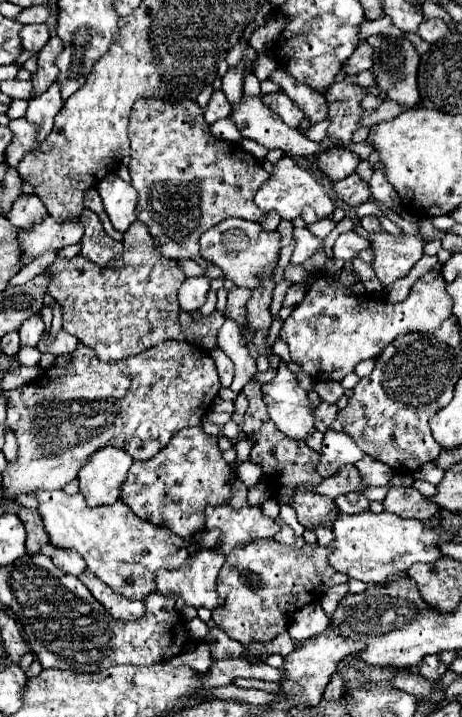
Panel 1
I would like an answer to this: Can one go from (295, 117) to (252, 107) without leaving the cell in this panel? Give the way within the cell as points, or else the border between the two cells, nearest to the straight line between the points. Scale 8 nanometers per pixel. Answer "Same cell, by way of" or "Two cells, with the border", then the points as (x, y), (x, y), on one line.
Two cells, with the border (261, 96), (262, 102), (275, 115), (278, 115), (289, 127), (294, 127), (295, 129), (298, 129)

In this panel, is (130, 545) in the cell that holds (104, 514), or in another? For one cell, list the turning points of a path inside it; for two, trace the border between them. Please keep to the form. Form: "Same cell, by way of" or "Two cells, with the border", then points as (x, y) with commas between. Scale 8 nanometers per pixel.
Same cell, by way of (122, 529)

